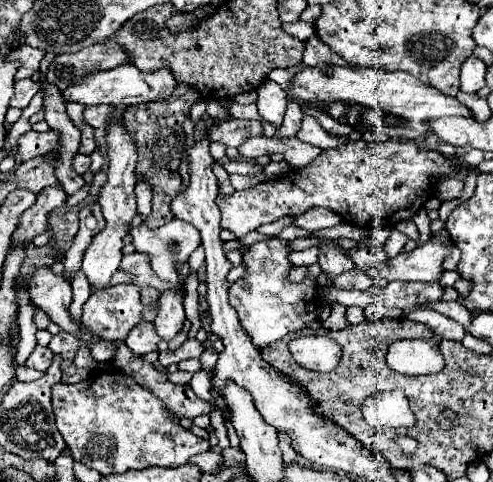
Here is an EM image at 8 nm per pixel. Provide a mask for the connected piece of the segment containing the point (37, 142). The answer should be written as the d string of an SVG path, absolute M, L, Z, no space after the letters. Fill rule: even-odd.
M30 130L28 134L20 136L16 144L18 144L18 156L20 156L20 160L26 162L26 160L32 160L36 156L44 156L46 152L54 150L56 144L58 144L58 136L52 130L42 132L42 134Z

